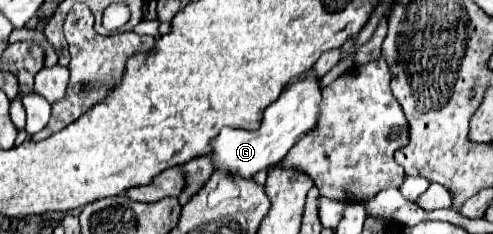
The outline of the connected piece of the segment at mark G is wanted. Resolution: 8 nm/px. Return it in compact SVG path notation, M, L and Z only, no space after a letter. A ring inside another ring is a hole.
M309 73L307 77L301 77L287 85L287 89L281 93L281 97L271 103L265 109L261 127L255 131L245 131L245 129L233 129L225 127L217 137L211 141L211 161L215 169L227 171L245 179L251 179L257 171L267 169L271 165L277 165L289 149L307 133L315 127L317 115L319 115L319 101L321 101L321 89L315 73Z

